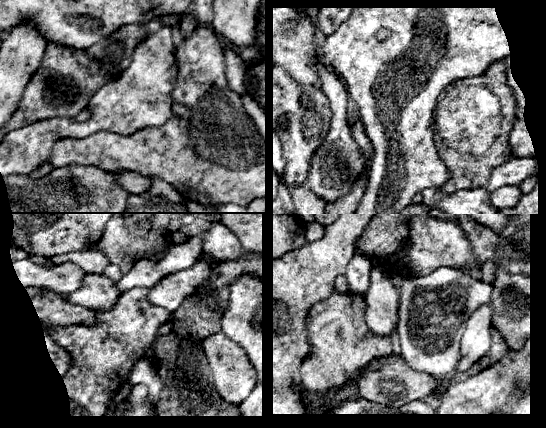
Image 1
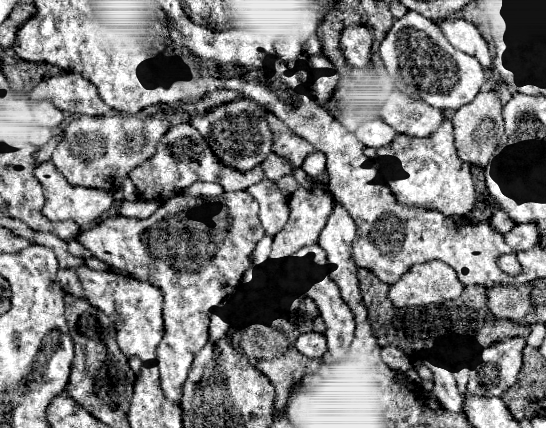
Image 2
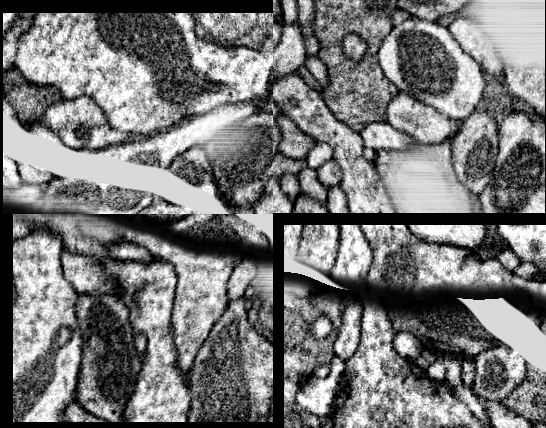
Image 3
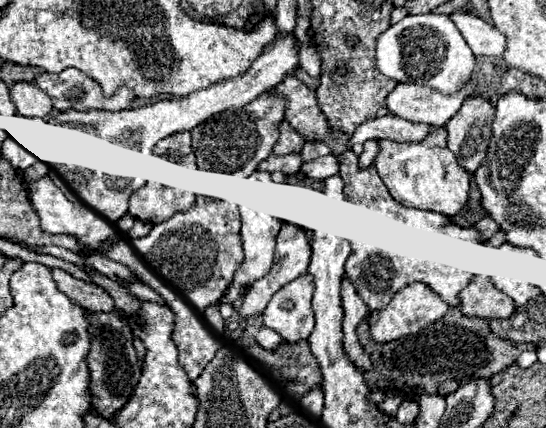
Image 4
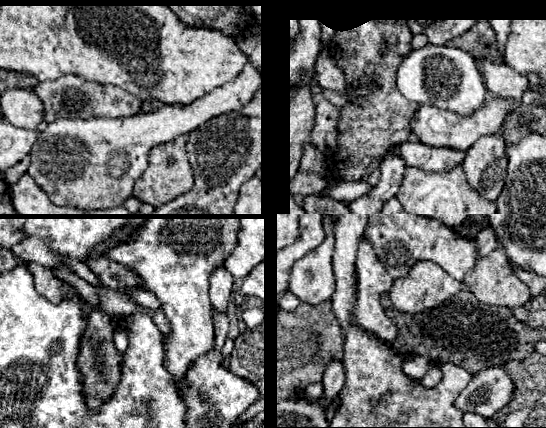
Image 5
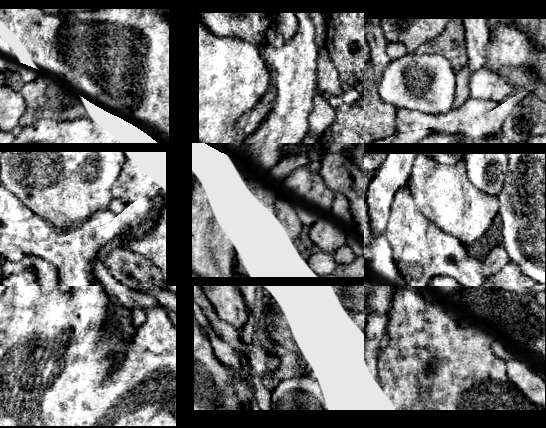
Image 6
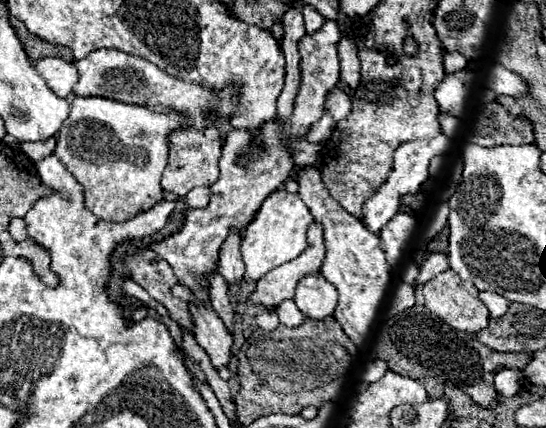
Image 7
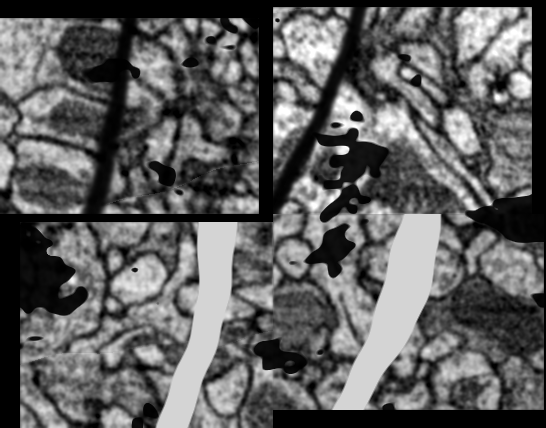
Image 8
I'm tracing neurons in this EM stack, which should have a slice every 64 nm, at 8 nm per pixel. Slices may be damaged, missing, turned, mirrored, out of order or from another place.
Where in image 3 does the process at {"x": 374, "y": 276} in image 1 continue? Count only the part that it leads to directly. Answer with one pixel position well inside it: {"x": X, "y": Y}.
{"x": 407, "y": 114}

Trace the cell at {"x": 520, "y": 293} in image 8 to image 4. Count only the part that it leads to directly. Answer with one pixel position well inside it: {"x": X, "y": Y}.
{"x": 480, "y": 298}

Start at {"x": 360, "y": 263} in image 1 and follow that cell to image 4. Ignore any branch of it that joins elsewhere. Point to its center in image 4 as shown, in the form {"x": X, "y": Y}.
{"x": 390, "y": 127}

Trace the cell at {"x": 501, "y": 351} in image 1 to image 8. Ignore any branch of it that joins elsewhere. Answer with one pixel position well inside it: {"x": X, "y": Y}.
{"x": 163, "y": 240}

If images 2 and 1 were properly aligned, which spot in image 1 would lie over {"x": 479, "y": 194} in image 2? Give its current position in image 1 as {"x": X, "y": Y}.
{"x": 323, "y": 395}

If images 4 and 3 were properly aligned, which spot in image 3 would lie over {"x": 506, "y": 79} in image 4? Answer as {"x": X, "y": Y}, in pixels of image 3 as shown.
{"x": 507, "y": 107}

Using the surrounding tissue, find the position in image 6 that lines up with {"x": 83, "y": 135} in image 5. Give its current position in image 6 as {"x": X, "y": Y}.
{"x": 61, "y": 136}

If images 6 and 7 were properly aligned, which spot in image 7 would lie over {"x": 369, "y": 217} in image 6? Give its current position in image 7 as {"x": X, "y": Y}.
{"x": 359, "y": 226}

